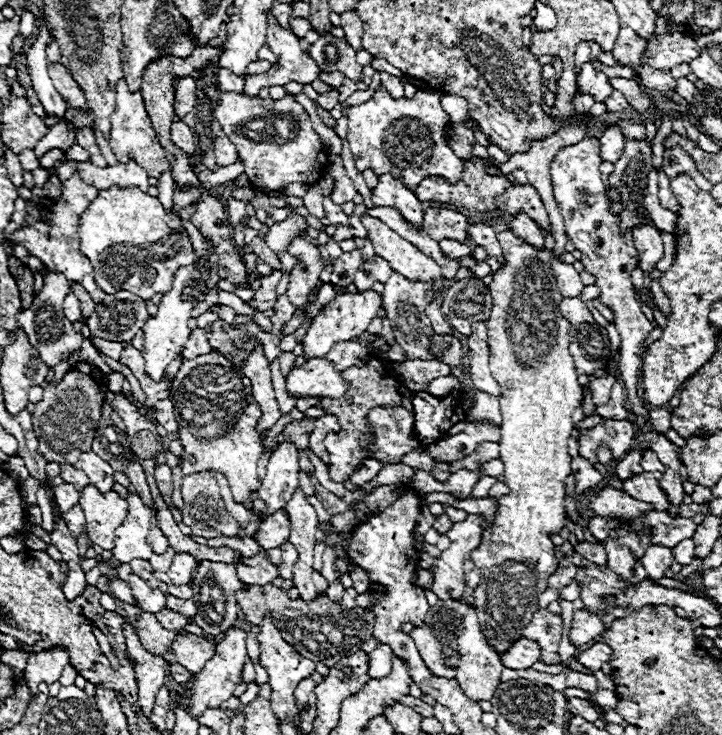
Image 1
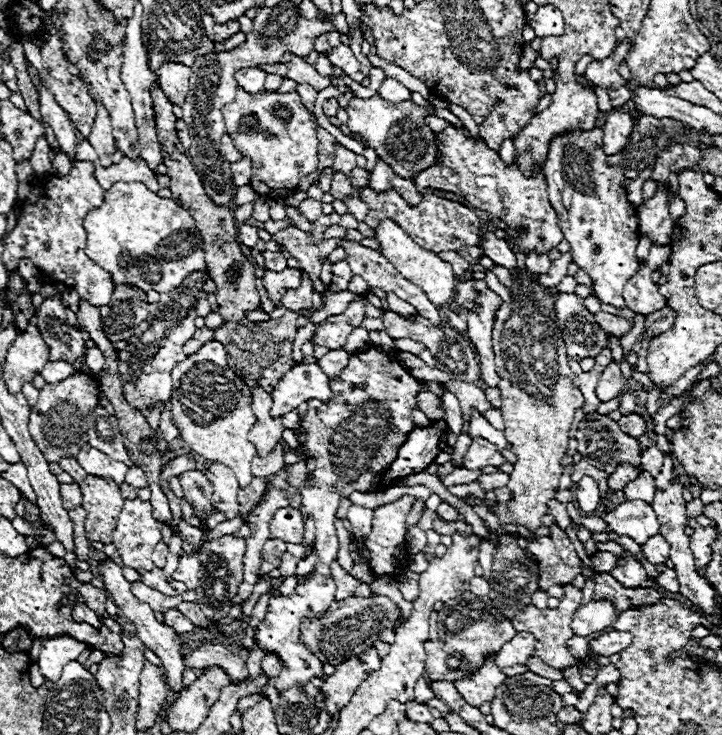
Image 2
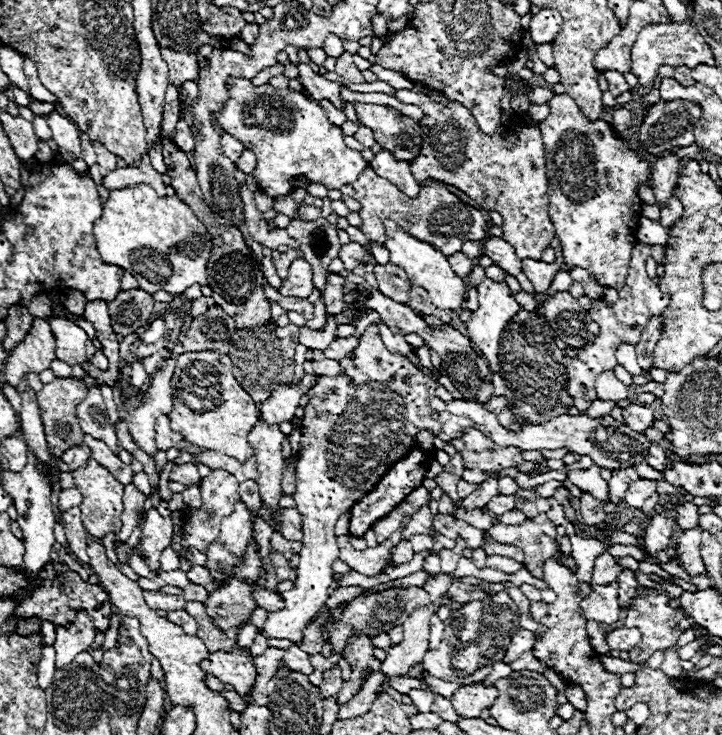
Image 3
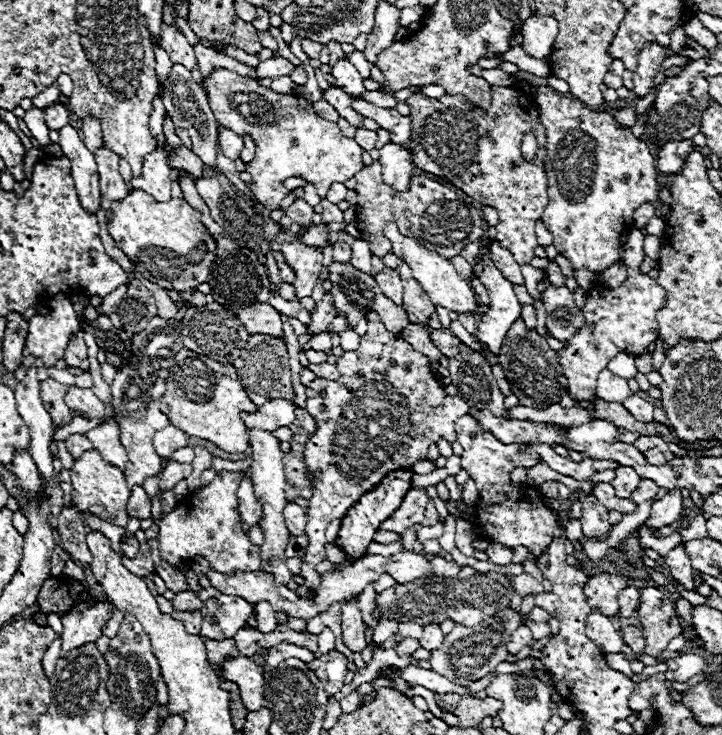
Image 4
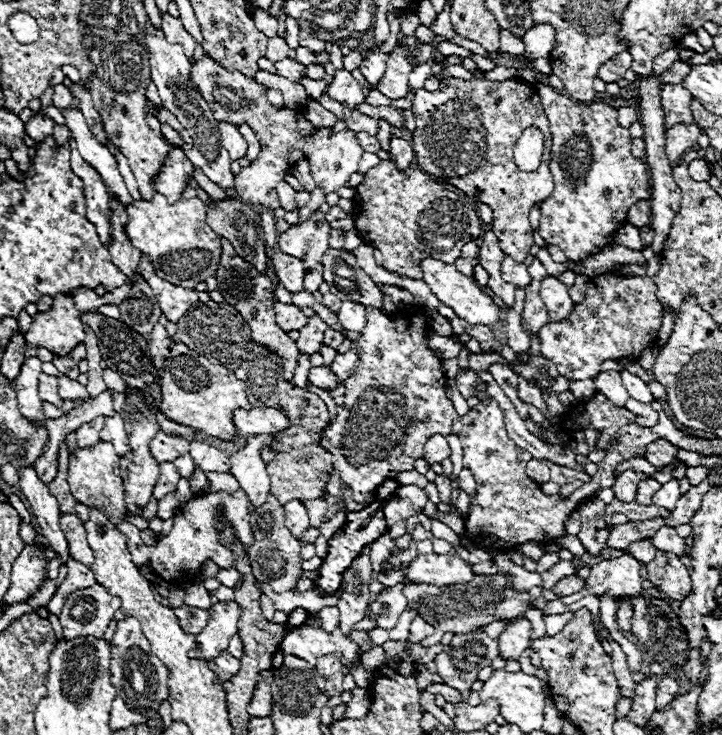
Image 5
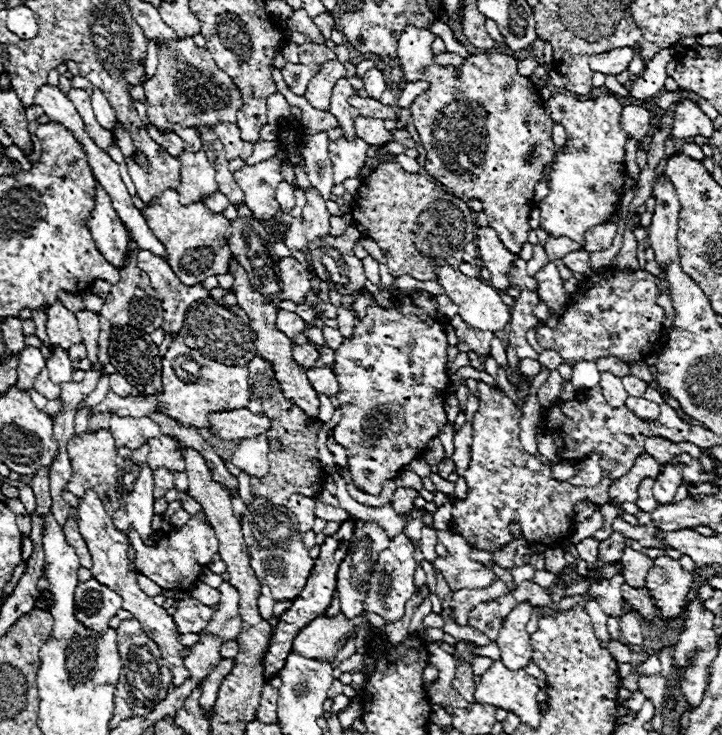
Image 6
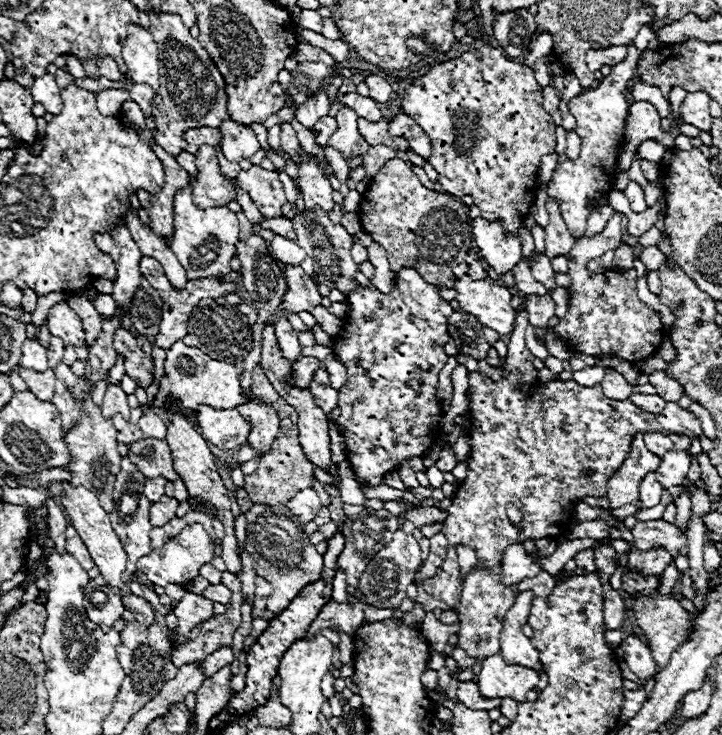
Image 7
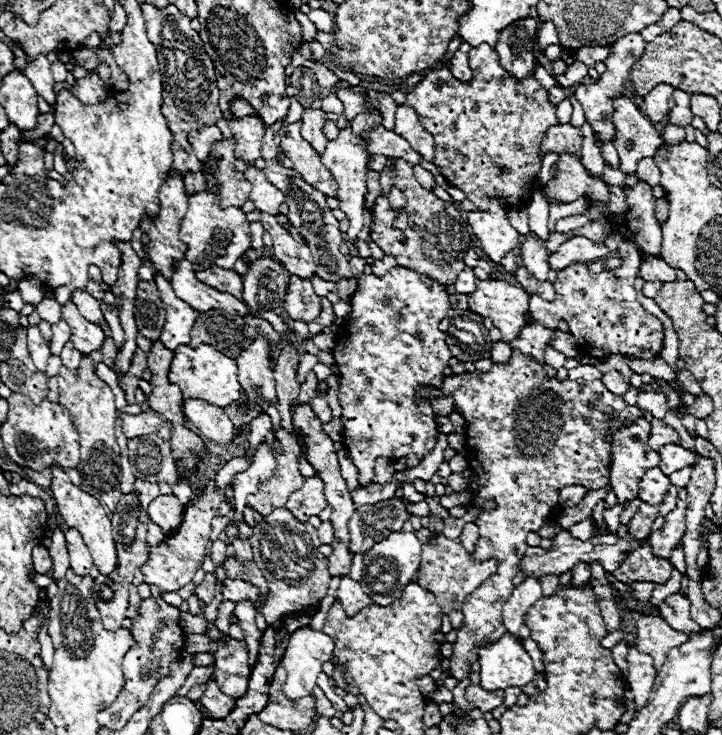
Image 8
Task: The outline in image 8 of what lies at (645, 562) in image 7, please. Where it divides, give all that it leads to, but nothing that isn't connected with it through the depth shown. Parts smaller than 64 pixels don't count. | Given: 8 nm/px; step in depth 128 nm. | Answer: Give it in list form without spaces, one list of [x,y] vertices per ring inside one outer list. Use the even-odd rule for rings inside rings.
[[[682,488],[678,492],[676,508],[670,514],[664,516],[662,528],[650,534],[650,544],[652,544],[656,556],[670,558],[670,552],[672,552],[674,544],[686,532],[686,510],[688,510],[688,492],[686,492],[686,488]]]

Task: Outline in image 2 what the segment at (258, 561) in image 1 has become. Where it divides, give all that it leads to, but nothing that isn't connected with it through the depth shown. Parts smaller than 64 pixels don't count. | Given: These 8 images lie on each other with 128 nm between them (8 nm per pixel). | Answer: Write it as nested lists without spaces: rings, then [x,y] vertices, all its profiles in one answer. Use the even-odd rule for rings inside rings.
[[[268,540],[266,542],[266,546],[264,546],[264,550],[262,550],[262,574],[266,574],[266,572],[270,572],[270,570],[274,570],[274,568],[278,568],[278,564],[280,564],[280,556],[286,552],[286,542],[282,542],[282,540]]]

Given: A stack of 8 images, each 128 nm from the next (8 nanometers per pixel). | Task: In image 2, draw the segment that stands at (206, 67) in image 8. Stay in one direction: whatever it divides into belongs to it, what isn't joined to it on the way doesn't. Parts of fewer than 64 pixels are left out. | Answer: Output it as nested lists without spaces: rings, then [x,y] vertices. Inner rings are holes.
[[[238,88],[236,100],[226,104],[222,110],[228,136],[234,138],[236,148],[252,158],[252,178],[250,186],[258,194],[290,194],[298,188],[302,176],[310,174],[318,166],[318,124],[312,120],[312,112],[302,104],[296,92],[278,94],[262,90],[258,94],[248,94]],[[336,142],[335,157],[334,163],[332,165],[332,170],[334,172],[342,171],[349,177],[350,172],[354,167],[356,167],[356,154]]]

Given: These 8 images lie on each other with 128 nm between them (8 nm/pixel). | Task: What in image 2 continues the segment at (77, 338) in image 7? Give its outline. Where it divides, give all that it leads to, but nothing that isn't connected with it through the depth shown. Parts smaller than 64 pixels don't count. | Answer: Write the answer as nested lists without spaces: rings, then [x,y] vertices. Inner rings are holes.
[[[30,322],[28,330],[20,332],[12,346],[8,346],[2,364],[2,378],[8,390],[20,392],[24,382],[30,382],[36,374],[42,372],[48,358],[50,358],[48,344],[44,342],[38,326]]]

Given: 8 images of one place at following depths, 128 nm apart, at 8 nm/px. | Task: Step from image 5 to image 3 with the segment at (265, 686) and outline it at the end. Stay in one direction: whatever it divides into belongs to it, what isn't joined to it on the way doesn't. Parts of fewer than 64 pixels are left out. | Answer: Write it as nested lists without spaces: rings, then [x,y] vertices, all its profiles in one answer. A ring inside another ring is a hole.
[[[224,650],[212,652],[204,662],[200,662],[206,674],[216,676],[220,682],[230,684],[244,700],[248,700],[252,686],[256,682],[256,666],[250,656],[230,654]]]

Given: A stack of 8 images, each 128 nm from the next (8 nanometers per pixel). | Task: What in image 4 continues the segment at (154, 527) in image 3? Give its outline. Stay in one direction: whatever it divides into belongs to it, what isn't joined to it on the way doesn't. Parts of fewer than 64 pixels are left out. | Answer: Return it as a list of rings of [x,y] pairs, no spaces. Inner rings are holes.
[[[218,472],[216,478],[200,488],[196,494],[184,498],[178,508],[166,516],[162,516],[160,520],[160,534],[158,534],[158,552],[160,558],[164,562],[168,562],[170,566],[182,566],[182,564],[190,564],[190,560],[202,556],[210,562],[210,566],[218,572],[226,572],[230,574],[234,568],[238,570],[260,570],[260,546],[254,546],[248,538],[248,532],[242,528],[240,522],[240,514],[238,514],[238,492],[240,488],[240,474],[238,472]]]

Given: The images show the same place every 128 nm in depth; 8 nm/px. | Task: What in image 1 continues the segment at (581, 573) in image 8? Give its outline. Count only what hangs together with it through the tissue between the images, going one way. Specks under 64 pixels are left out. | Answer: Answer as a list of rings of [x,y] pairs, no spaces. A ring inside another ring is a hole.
[[[576,456],[572,460],[572,472],[576,476],[576,492],[582,496],[588,490],[596,488],[602,482],[602,476],[590,466],[590,462],[582,456]]]

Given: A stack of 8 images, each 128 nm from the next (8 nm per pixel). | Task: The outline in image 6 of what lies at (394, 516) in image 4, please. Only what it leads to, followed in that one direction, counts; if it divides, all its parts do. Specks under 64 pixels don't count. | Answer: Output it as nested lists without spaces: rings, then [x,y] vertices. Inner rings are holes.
[[[398,488],[398,490],[394,492],[394,498],[392,498],[394,510],[396,510],[398,514],[404,514],[404,512],[412,510],[412,500],[414,500],[416,496],[418,496],[418,494],[416,494],[416,490],[412,490],[412,488]]]

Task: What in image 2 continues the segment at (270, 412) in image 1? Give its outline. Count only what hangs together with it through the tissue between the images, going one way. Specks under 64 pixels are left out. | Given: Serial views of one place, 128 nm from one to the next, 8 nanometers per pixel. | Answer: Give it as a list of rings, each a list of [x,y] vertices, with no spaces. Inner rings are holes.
[[[256,388],[256,390],[252,390],[252,396],[254,396],[252,402],[254,402],[254,410],[256,410],[256,424],[252,426],[248,440],[256,446],[260,456],[268,456],[284,432],[282,418],[270,416],[272,396],[268,392]]]

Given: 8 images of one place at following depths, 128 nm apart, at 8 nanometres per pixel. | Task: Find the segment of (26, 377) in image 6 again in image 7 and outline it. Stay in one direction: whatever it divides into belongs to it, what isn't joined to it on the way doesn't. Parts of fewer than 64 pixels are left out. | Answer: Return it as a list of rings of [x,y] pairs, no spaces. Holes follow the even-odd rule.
[[[28,338],[22,346],[22,360],[20,366],[36,370],[36,372],[46,372],[48,370],[48,360],[46,360],[46,348],[38,342],[38,338]]]

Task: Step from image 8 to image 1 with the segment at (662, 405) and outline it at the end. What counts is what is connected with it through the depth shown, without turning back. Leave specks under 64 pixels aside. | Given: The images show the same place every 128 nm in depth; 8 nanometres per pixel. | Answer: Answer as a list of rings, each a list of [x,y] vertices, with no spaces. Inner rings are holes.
[[[606,420],[606,422],[586,430],[580,436],[578,450],[590,462],[598,462],[596,446],[600,442],[604,442],[606,446],[612,446],[612,456],[618,460],[632,448],[634,436],[636,436],[636,426],[630,420]]]

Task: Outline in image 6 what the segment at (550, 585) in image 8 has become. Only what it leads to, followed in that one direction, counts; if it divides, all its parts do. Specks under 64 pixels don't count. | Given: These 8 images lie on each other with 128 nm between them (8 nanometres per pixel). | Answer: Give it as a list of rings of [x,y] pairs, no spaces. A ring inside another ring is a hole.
[[[524,580],[524,582],[514,590],[514,596],[516,596],[518,602],[530,600],[534,606],[550,606],[550,604],[552,604],[552,598],[550,598],[550,594],[546,592],[546,588],[534,584],[532,580]]]

